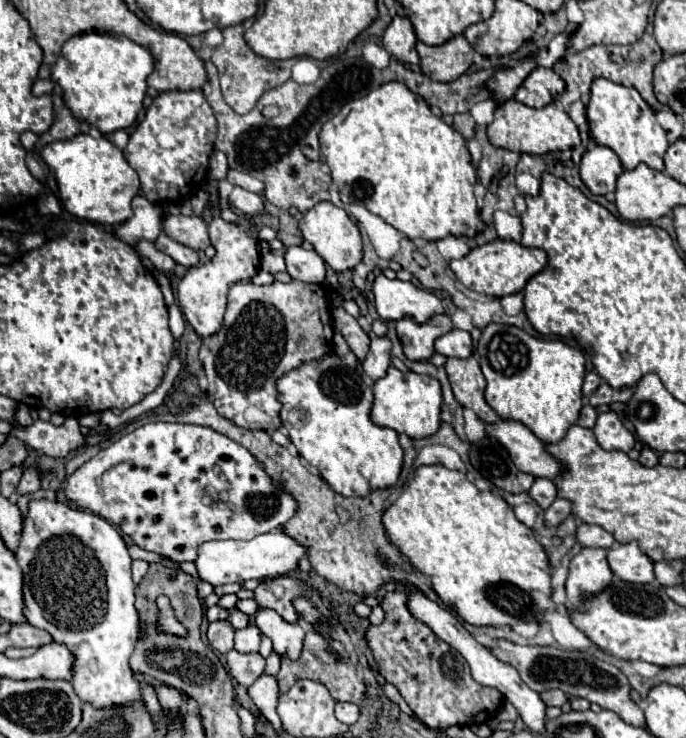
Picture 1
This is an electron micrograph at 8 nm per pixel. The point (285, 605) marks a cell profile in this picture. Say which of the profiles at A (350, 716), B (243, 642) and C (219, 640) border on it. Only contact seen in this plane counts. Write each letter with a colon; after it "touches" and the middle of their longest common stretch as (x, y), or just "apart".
A: apart
B: apart
C: apart

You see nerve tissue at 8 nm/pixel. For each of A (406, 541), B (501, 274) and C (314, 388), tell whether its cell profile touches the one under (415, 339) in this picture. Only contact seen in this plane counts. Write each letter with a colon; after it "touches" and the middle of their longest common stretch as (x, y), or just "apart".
A: apart
B: apart
C: apart

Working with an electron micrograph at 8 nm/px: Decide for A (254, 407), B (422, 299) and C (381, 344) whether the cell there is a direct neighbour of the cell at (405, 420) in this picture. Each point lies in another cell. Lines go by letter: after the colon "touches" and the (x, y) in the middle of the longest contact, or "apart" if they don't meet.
A: apart
B: apart
C: touches (384, 374)

